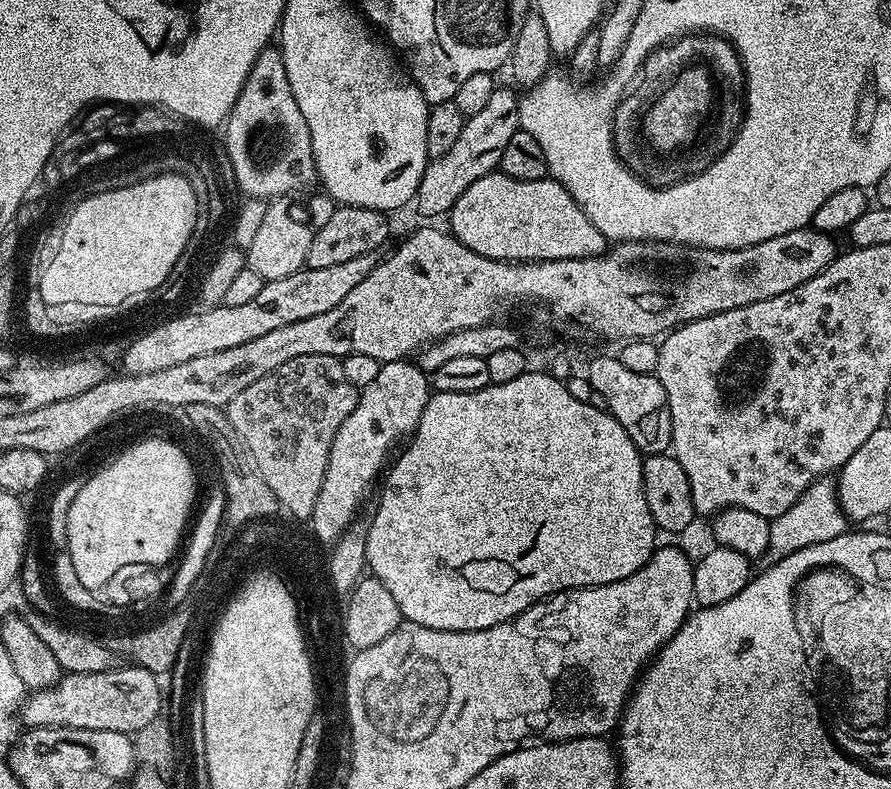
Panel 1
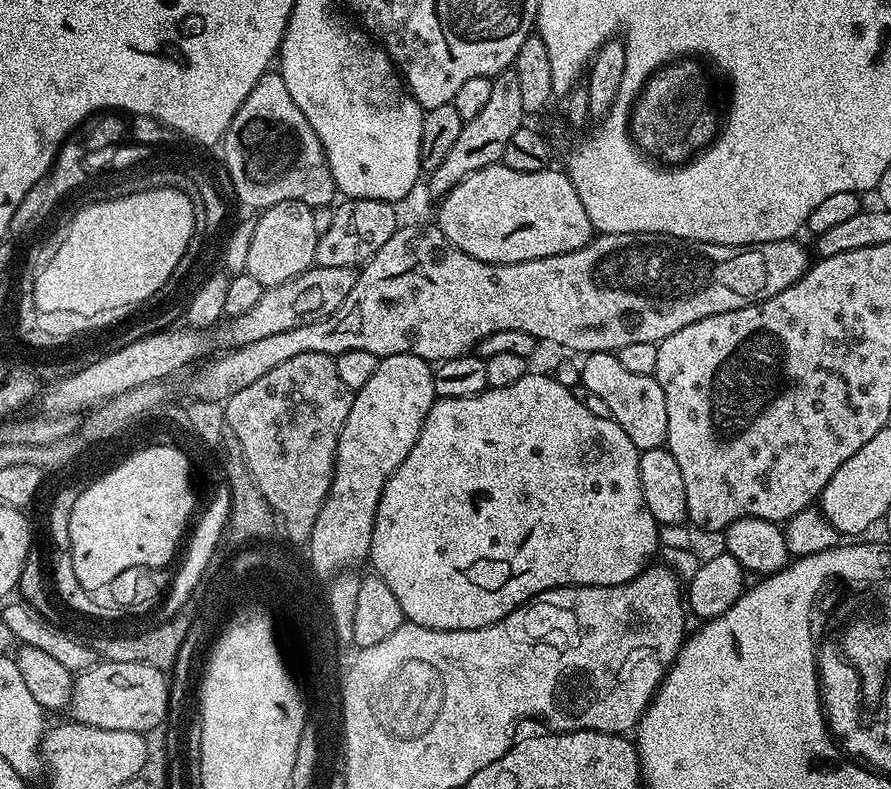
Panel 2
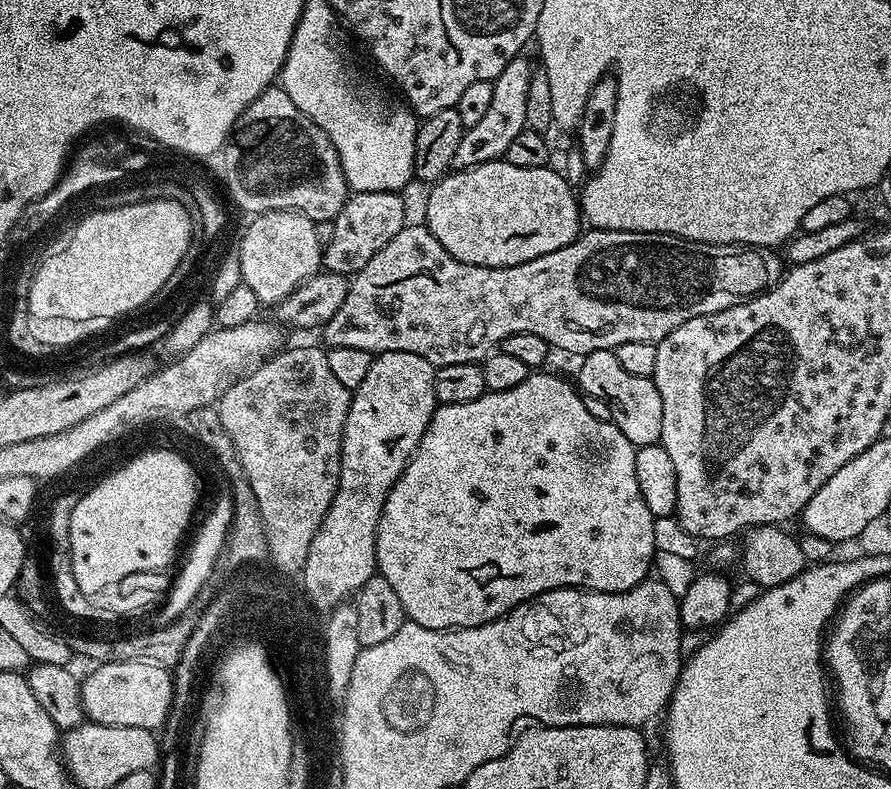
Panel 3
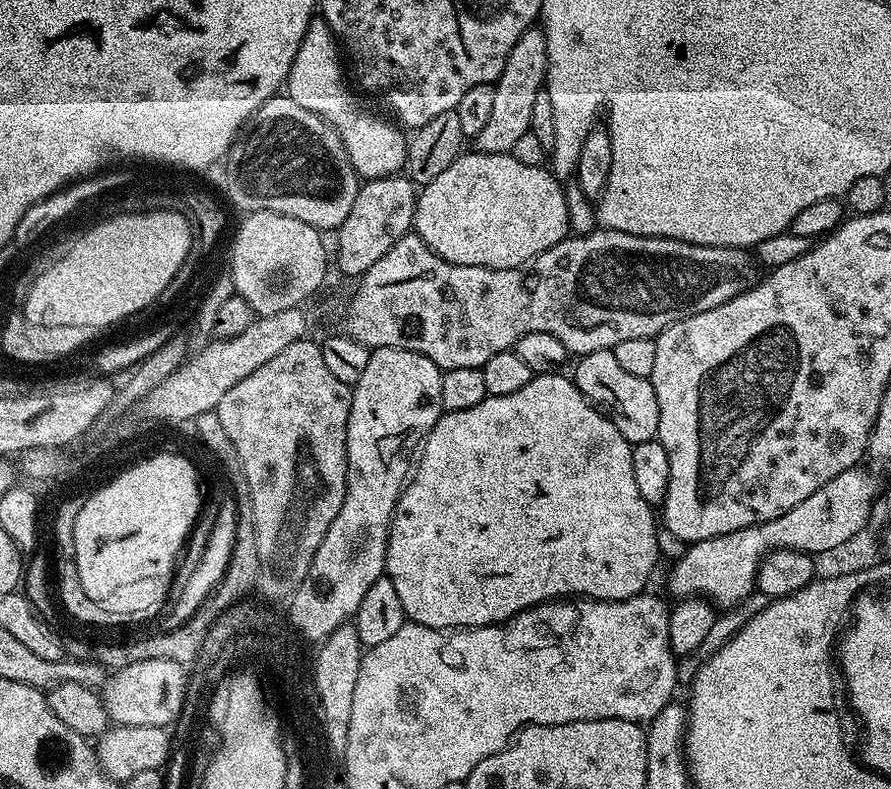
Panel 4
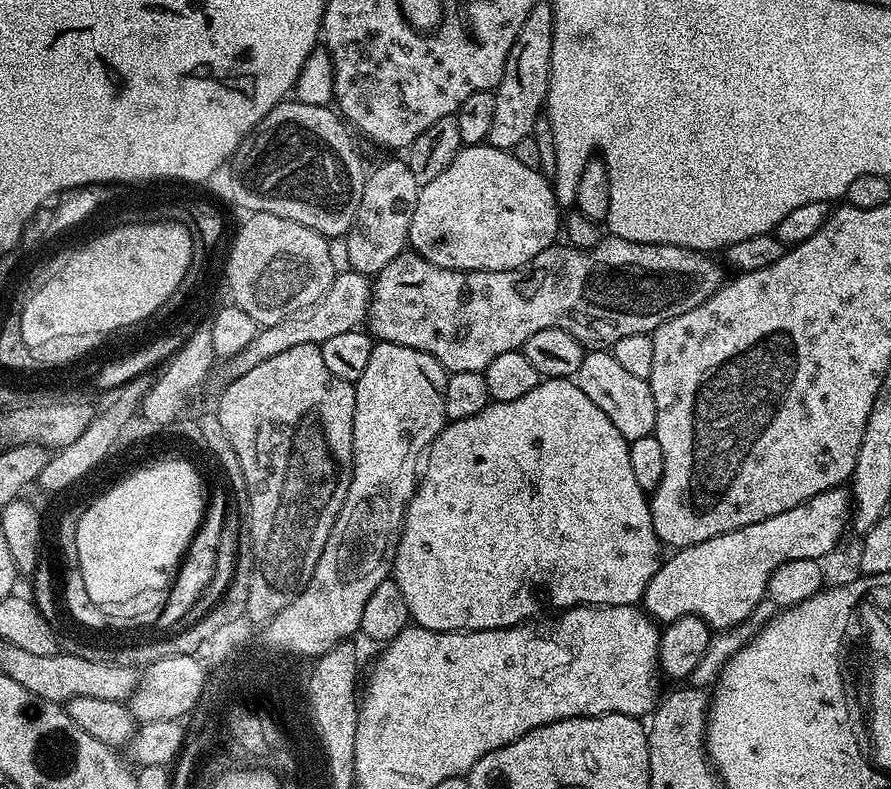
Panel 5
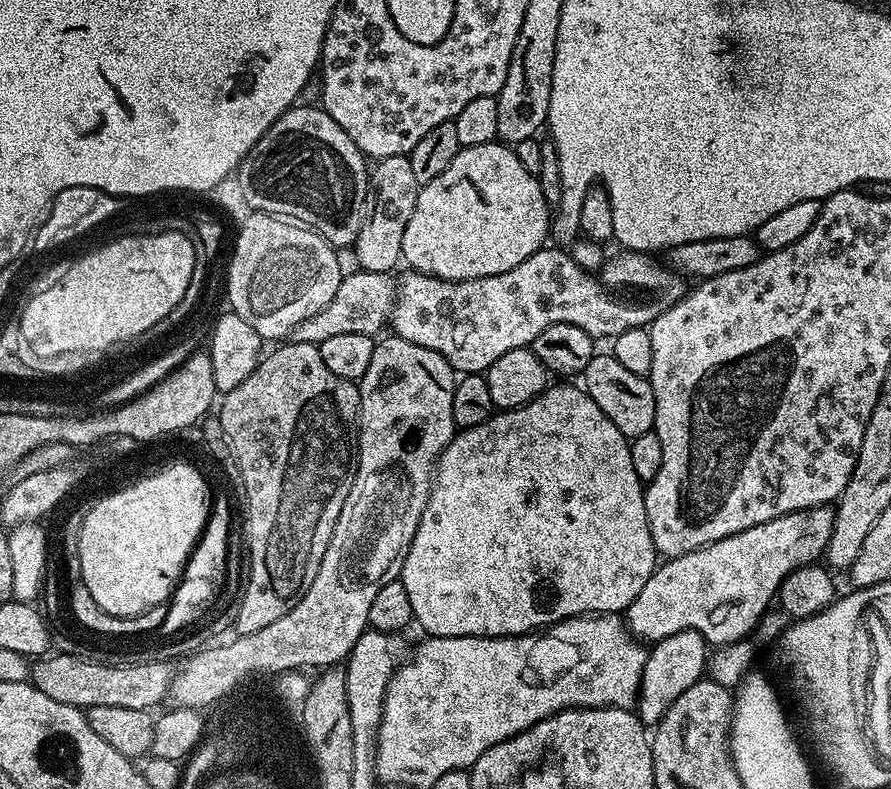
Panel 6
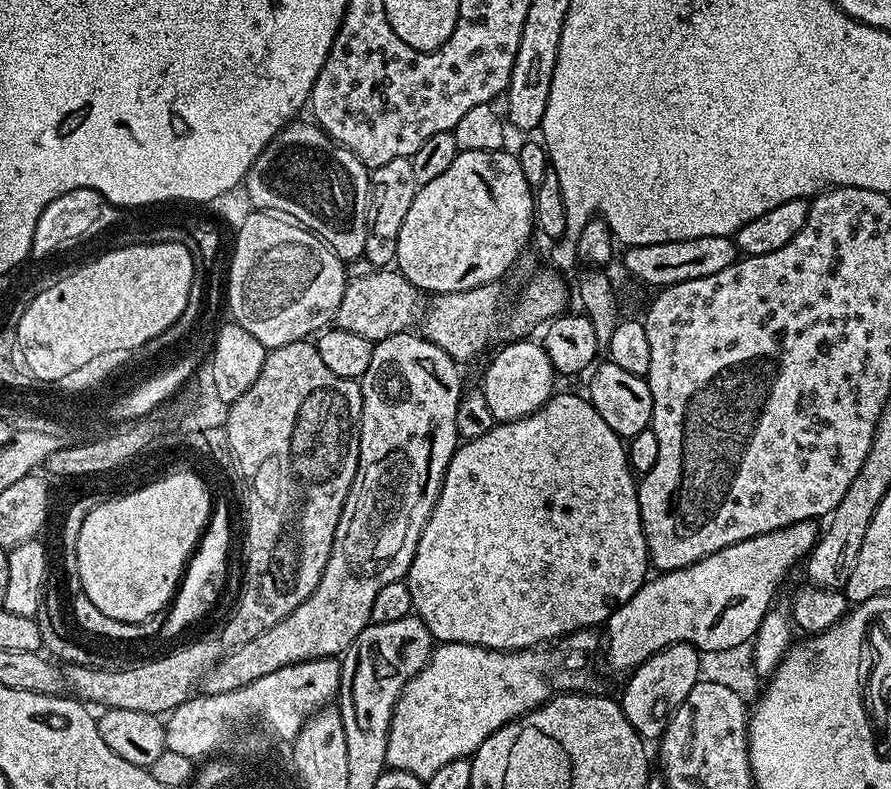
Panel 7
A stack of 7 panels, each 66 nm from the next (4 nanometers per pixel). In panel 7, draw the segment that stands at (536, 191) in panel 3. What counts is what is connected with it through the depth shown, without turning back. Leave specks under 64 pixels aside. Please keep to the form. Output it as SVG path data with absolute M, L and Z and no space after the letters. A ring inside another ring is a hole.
M461 151L434 182L417 187L414 202L410 202L410 210L402 221L402 230L398 230L394 264L424 294L474 290L483 284L503 281L508 267L523 254L528 239L534 236L535 223L534 188L526 182L522 166L511 151Z

